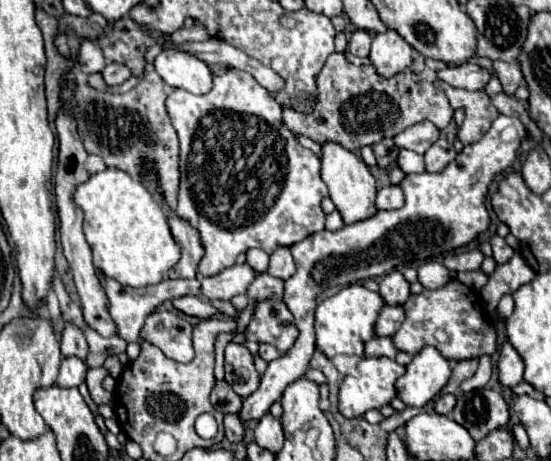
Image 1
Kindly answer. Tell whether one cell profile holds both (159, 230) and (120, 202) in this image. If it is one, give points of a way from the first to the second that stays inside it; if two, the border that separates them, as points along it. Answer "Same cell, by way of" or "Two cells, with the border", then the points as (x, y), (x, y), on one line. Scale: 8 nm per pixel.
Same cell, by way of (153, 229), (139, 205)

